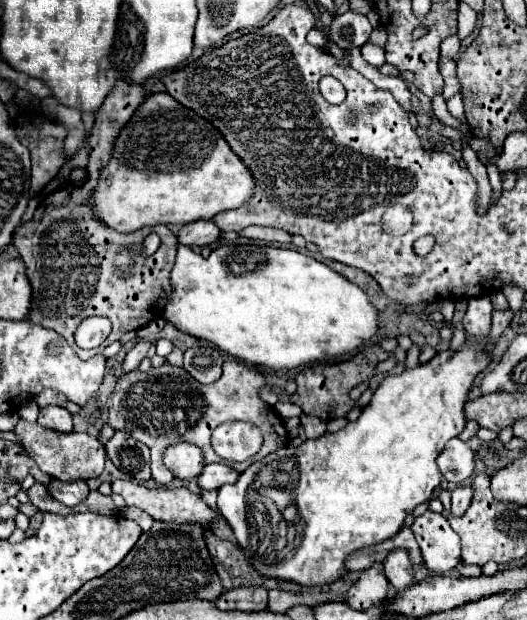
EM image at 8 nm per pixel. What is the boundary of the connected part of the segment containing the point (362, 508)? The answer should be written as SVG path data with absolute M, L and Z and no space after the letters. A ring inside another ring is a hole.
M473 297L473 299L469 299L469 307L467 307L467 313L465 313L462 320L465 333L467 333L469 339L465 341L465 345L463 345L459 351L451 351L451 349L441 351L441 353L437 353L437 355L435 355L429 363L425 363L425 365L417 365L415 369L405 369L401 375L389 375L389 377L385 377L385 379L381 381L381 385L377 387L377 391L373 393L373 399L369 401L369 405L363 407L363 411L361 411L361 415L359 415L359 419L357 419L355 423L347 423L345 429L341 429L341 431L337 431L337 433L331 433L331 435L325 433L325 435L321 435L319 439L315 439L315 441L305 441L305 443L299 445L299 447L295 447L295 445L285 445L285 447L277 449L275 453L263 457L261 461L251 463L251 465L239 475L239 479L237 479L233 485L223 485L223 487L219 489L217 509L219 509L219 513L223 515L223 519L231 525L231 529L233 529L237 541L239 541L239 547L241 547L243 551L247 551L245 557L251 561L251 565L253 565L259 573L269 575L269 577L291 579L291 581L295 581L295 583L299 583L299 585L307 585L307 587L311 587L311 585L323 585L323 583L333 583L335 579L339 579L341 575L345 575L345 565L343 565L343 563L345 563L345 557L347 557L349 553L357 551L359 547L375 545L375 543L379 543L379 541L385 541L387 537L393 537L393 535L399 531L399 527L403 525L405 517L407 517L417 505L429 501L433 489L441 483L441 471L439 471L435 459L437 459L437 455L443 451L445 443L447 443L449 439L457 437L457 435L463 431L463 427L465 427L465 423L467 423L465 413L463 413L463 407L465 407L465 403L467 403L467 399L469 399L469 391L471 391L471 387L473 387L473 381L475 381L477 373L481 373L481 371L491 363L491 351L493 351L493 341L489 339L489 335L491 335L491 311L493 311L493 305L491 305L491 299L489 299L489 297ZM261 487L273 487L273 489L287 491L287 493L291 493L295 505L299 505L299 513L297 513L297 515L299 515L299 521L303 523L303 533L301 533L301 535L293 535L293 537L283 537L283 553L277 551L277 537L275 537L275 533L273 533L271 521L267 519L267 505L263 503L263 495L261 495L263 491L261 491Z

